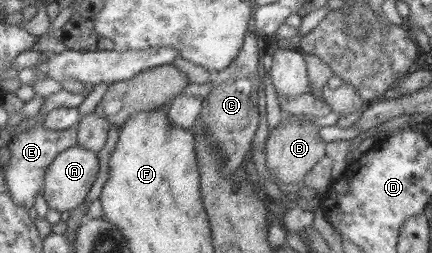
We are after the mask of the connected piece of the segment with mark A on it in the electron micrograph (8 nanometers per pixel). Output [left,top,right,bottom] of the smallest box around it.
[44,144,100,212]

